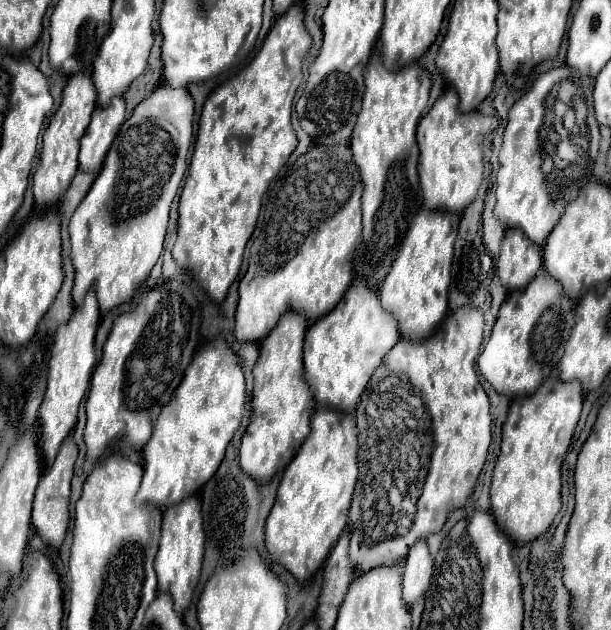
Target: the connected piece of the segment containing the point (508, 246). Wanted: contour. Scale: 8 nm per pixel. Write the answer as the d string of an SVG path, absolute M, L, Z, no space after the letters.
M508 229L498 257L498 279L508 291L526 287L542 267L542 247L530 243L522 229Z

